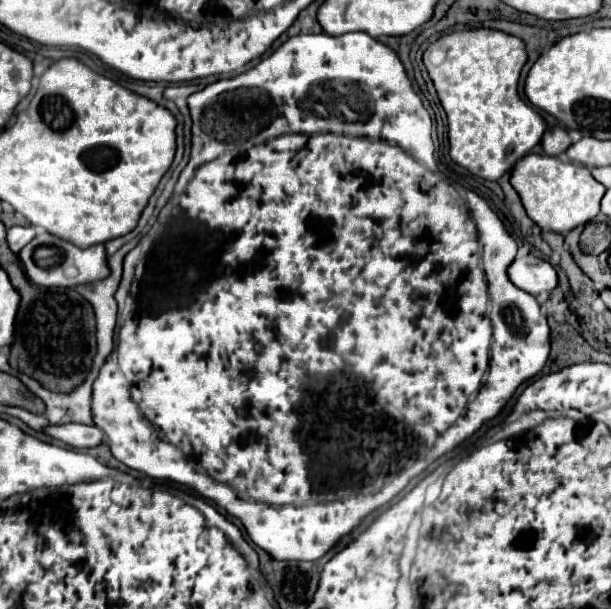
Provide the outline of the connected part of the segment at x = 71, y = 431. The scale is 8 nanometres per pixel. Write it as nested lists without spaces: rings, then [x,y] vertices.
[[[82,423],[54,425],[54,427],[48,427],[46,433],[70,447],[76,447],[76,449],[98,447],[104,439],[102,429],[98,429],[96,425],[82,425]]]

